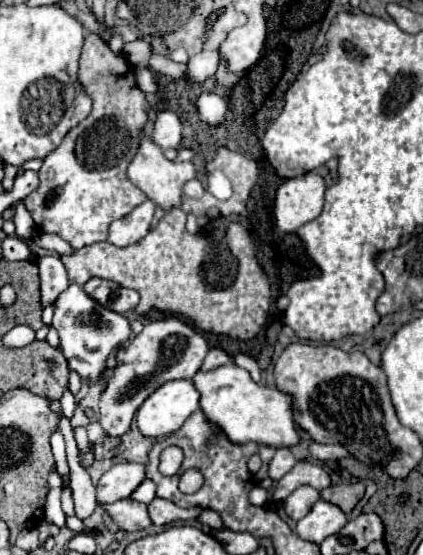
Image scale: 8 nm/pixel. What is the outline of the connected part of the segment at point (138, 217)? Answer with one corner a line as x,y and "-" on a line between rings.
146,200
138,208
134,208
128,216
114,220
110,224
108,242
114,246
130,246
140,242
150,230
154,210
156,210
156,204
152,200

